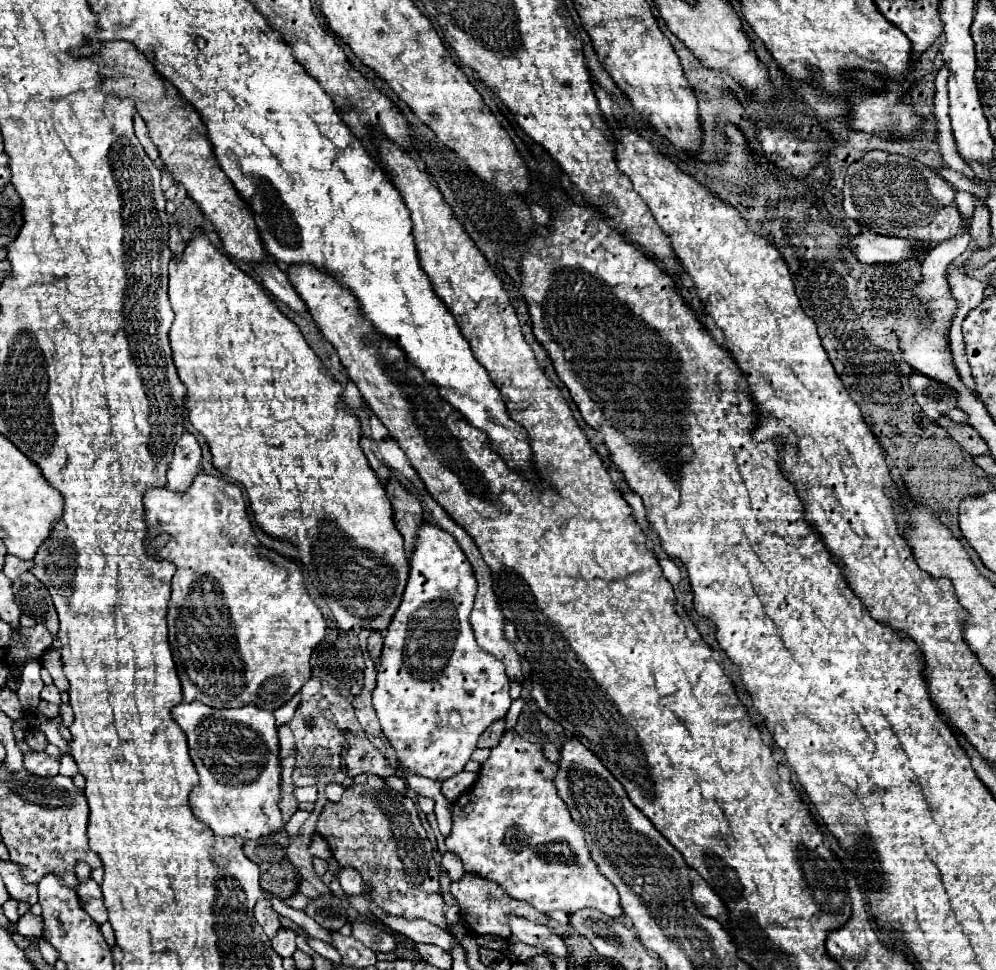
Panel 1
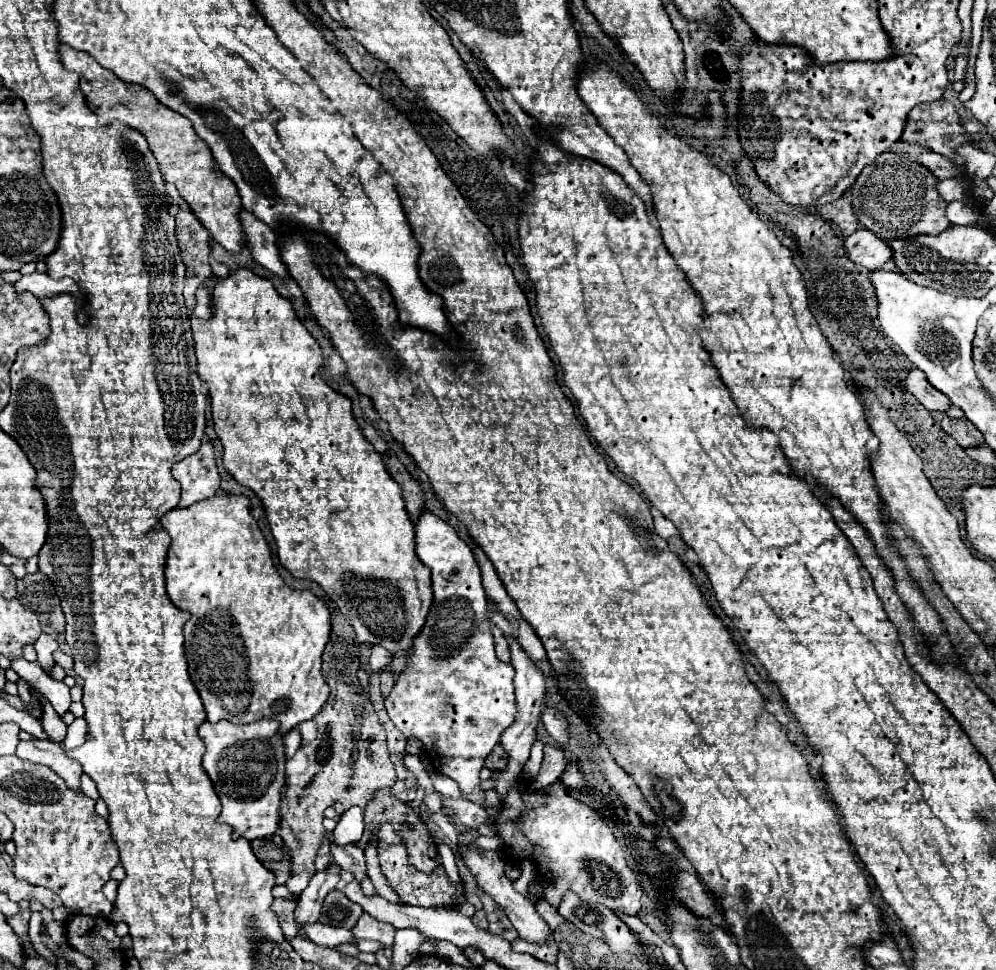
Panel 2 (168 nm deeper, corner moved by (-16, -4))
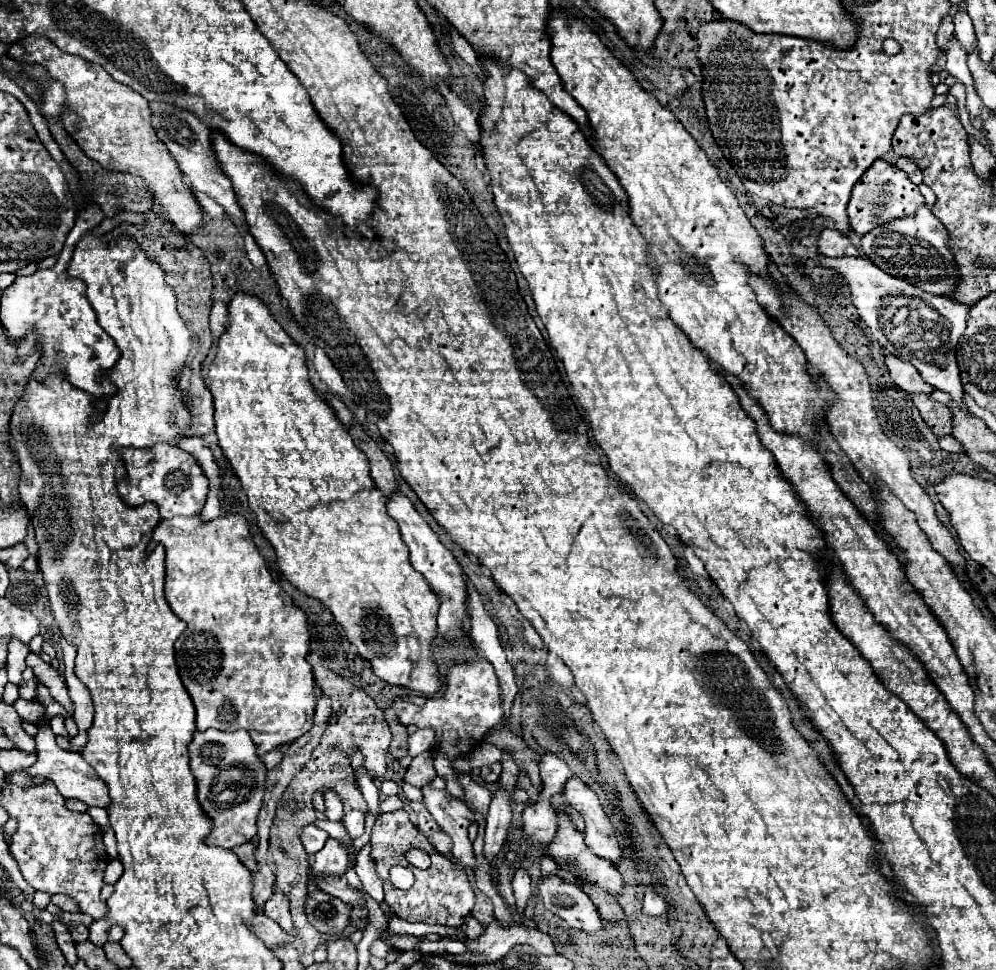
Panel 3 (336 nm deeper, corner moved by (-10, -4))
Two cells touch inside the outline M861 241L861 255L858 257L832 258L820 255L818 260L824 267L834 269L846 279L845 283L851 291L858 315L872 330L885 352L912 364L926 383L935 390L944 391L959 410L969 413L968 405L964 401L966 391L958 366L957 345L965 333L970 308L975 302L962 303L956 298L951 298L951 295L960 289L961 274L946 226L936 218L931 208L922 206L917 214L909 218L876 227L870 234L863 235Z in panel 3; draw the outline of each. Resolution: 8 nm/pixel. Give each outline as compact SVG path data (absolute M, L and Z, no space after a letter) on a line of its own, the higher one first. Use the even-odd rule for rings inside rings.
M927 206L909 218L876 227L870 234L863 235L861 241L861 254L893 277L940 297L949 297L960 289L961 274L950 234Z
M864 254L839 258L820 255L818 260L824 267L834 269L846 279L858 315L872 330L885 352L912 364L926 383L935 390L944 391L959 410L969 413L964 401L966 391L958 366L957 345L965 333L970 308L975 302L962 303L951 296L931 295L882 271Z

